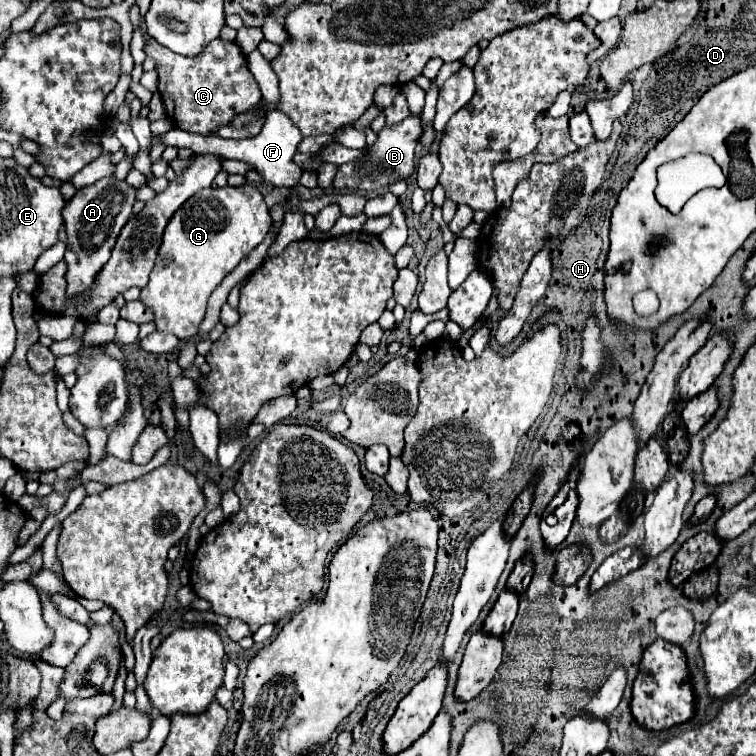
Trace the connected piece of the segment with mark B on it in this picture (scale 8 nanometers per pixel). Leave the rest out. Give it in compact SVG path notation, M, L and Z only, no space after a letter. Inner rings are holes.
M407 117L405 121L397 123L397 125L385 125L381 129L381 133L377 135L375 145L367 145L365 151L367 155L353 161L353 163L345 163L339 167L335 179L333 179L333 187L335 189L361 189L361 191L377 191L377 193L385 193L387 187L391 185L391 177L395 179L407 179L413 175L415 171L415 147L417 147L417 139L419 139L419 117Z

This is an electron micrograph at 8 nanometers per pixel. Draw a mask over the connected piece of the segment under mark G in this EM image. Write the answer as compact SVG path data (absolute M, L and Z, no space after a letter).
M251 183L221 189L209 187L189 197L165 227L149 285L141 289L141 303L153 309L157 329L169 331L181 341L197 335L209 295L265 239L269 227L269 209L259 189Z

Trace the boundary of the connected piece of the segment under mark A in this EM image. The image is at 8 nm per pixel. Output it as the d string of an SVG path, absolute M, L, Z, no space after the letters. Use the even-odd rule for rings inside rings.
M113 175L89 185L87 189L79 189L77 195L67 201L63 209L65 229L67 229L67 297L77 297L79 293L87 291L93 283L93 275L109 261L111 249L117 243L117 237L123 225L131 217L131 207L135 203L135 189L131 189L125 181L117 181Z

